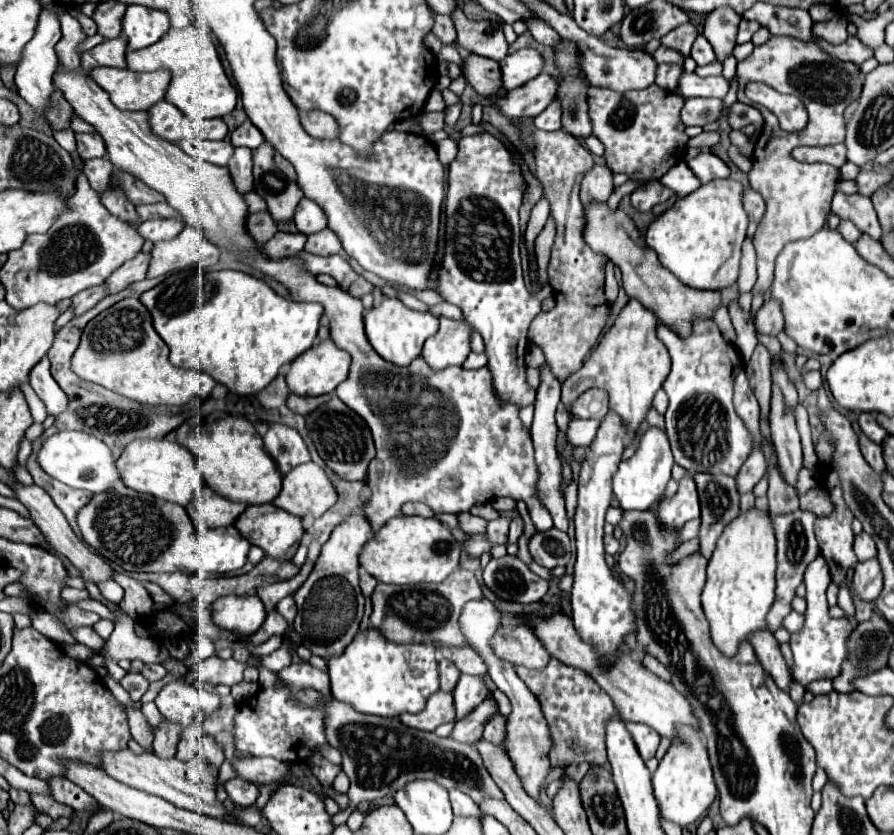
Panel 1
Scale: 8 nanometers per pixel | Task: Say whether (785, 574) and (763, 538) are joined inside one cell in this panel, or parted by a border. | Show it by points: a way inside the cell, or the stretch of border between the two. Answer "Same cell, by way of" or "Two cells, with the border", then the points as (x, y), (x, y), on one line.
Two cells, with the border (769, 514), (777, 541), (775, 601), (772, 605), (772, 608), (770, 609), (770, 612), (768, 613), (768, 616), (766, 617), (769, 630)

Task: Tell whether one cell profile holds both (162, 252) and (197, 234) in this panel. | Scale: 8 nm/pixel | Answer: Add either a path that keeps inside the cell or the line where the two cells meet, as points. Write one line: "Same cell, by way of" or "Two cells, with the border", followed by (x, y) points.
Same cell, by way of (181, 247)

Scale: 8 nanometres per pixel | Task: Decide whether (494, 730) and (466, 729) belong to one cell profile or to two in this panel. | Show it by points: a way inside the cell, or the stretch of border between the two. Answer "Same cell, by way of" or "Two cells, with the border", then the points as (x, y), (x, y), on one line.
Two cells, with the border (483, 739), (483, 726), (486, 726), (486, 723), (489, 721), (489, 718), (495, 712), (498, 711)

